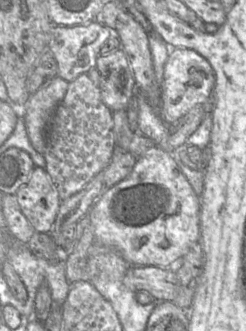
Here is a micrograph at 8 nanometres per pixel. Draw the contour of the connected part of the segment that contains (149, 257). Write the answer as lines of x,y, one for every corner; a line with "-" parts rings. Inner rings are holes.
155,146
137,158
130,175
106,188
89,210
95,242
116,250
130,265
169,267
201,237
201,200
172,154

